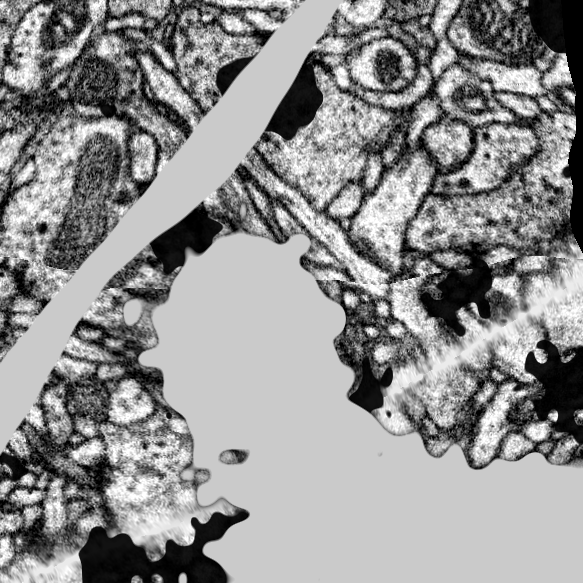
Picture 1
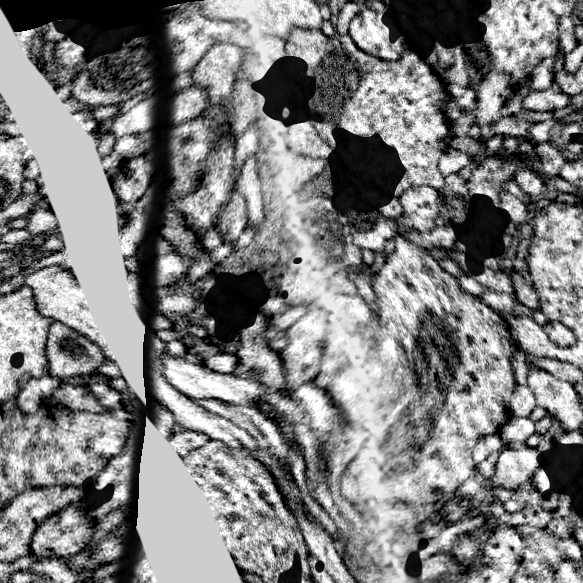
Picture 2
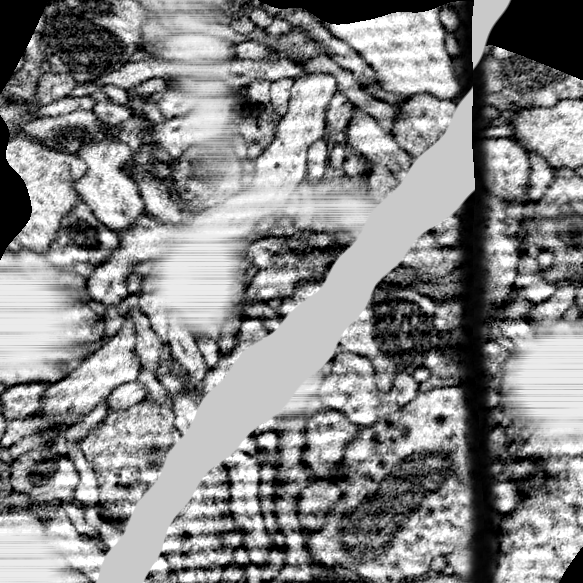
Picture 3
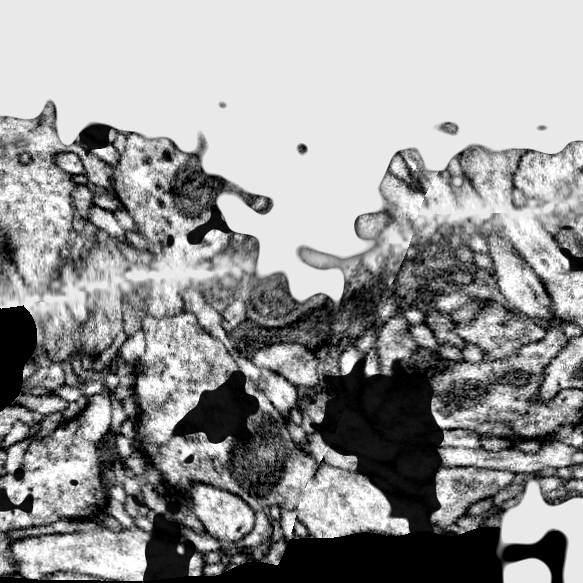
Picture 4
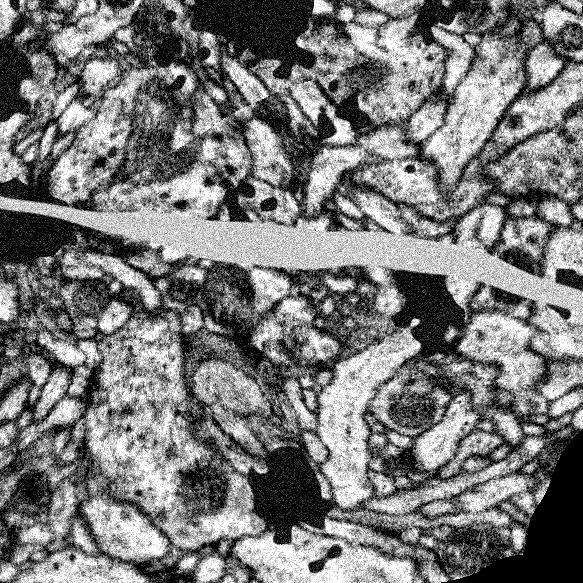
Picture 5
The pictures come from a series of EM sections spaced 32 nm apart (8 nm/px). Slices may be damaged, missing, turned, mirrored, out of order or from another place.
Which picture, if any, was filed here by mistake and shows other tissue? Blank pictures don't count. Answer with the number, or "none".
none

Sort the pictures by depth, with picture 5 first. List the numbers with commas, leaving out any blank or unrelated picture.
5, 3, 1, 2, 4

